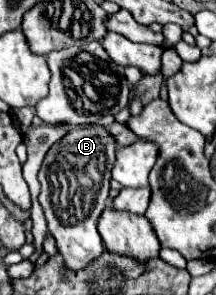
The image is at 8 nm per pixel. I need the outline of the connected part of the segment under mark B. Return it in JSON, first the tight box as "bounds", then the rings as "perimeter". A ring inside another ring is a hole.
{"bounds":[38,125,116,271],"perimeter":[[[76,125],[46,153],[40,179],[38,201],[48,221],[48,231],[56,239],[56,247],[64,263],[72,271],[86,269],[104,253],[104,243],[98,233],[98,219],[106,209],[110,171],[116,161],[116,139],[102,125]],[[100,193],[100,195],[96,195]],[[76,197],[76,203],[72,201]]]}

